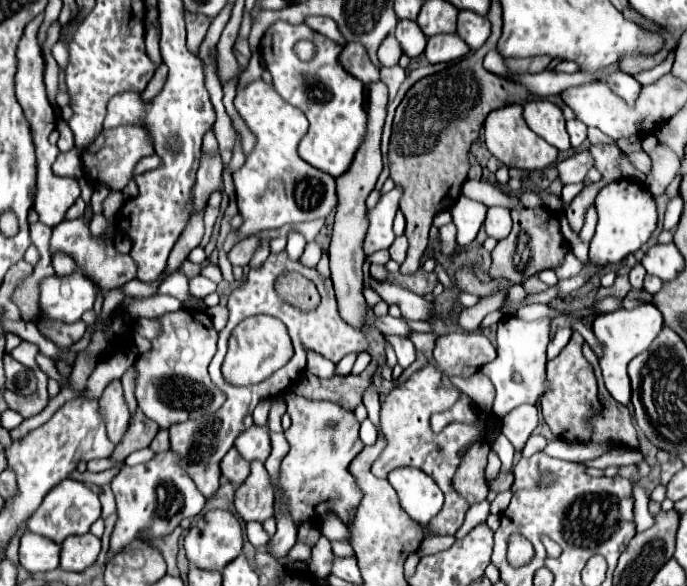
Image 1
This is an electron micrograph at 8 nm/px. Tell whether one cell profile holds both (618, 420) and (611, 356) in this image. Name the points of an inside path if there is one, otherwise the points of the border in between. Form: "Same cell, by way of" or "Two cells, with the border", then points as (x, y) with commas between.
Two cells, with the border (599, 356), (599, 366), (601, 367), (601, 374), (603, 375), (606, 389), (618, 403), (627, 405)

